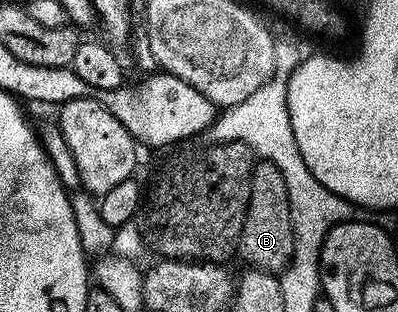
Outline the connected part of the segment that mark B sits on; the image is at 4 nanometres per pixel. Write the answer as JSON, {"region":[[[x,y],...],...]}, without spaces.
{"region":[[[258,161],[249,181],[249,203],[239,243],[240,257],[249,261],[255,270],[266,270],[280,275],[293,258],[293,221],[291,204],[287,196],[287,180],[274,162]]]}

